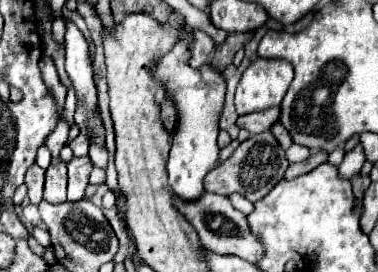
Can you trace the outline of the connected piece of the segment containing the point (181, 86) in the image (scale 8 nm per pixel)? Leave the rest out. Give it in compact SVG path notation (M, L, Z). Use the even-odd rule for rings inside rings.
M182 40L166 56L162 56L160 66L154 68L154 76L162 82L162 88L172 96L178 108L178 128L172 138L172 150L168 158L168 184L178 200L192 202L198 200L204 190L204 176L220 164L220 148L216 144L218 118L224 104L226 80L212 66L190 68L186 62L188 42Z

